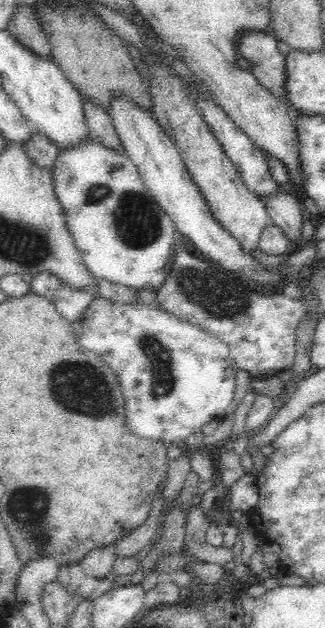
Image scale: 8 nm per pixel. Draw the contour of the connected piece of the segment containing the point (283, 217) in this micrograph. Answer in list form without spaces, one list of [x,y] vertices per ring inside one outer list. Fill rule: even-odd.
[[[270,193],[262,200],[269,224],[276,225],[288,234],[290,241],[298,237],[302,225],[302,203],[288,193]]]

